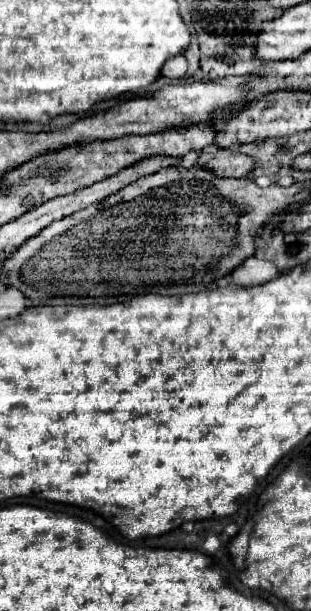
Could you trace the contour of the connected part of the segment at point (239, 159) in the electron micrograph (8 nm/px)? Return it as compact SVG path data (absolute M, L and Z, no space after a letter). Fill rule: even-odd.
M212 147L198 155L196 165L214 171L218 177L246 177L254 167L254 159L246 157L240 151Z

